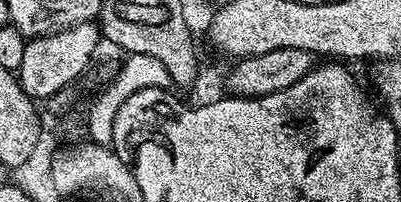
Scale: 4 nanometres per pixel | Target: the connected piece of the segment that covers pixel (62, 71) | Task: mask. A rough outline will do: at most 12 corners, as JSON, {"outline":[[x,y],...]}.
{"outline":[[91,20],[29,39],[18,70],[37,102],[65,91],[99,44]]}

